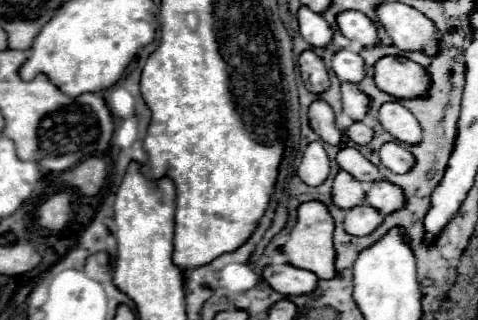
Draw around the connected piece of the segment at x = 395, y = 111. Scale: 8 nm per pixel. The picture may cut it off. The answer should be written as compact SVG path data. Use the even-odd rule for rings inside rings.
M385 102L379 108L379 122L399 142L405 142L405 144L421 142L421 126L417 118L399 102Z

